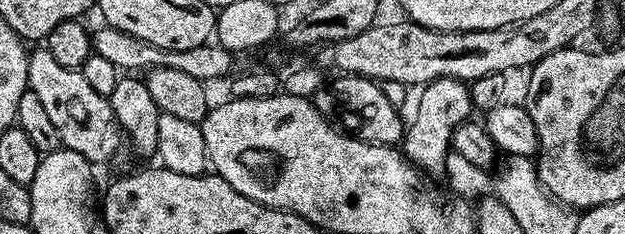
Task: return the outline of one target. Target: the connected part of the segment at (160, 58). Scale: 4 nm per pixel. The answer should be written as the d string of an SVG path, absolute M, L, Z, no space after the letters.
M106 24L100 27L99 31L96 29L91 35L91 49L97 56L105 56L105 60L110 60L121 72L146 72L152 70L154 66L164 66L177 68L188 76L193 76L205 84L211 84L214 78L226 79L236 69L234 68L236 55L218 44L206 42L197 48L166 50L141 40L141 36L129 36L129 32L121 32L121 28L113 28Z

